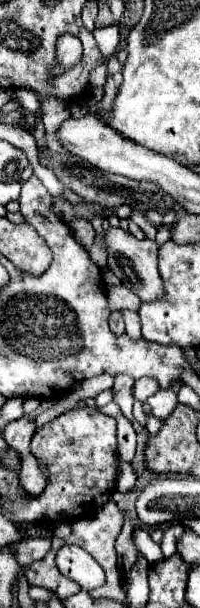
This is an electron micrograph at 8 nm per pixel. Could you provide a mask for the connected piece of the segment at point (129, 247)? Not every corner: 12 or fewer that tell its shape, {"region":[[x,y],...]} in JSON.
{"region":[[104,231],[107,266],[140,301],[162,293],[154,239]]}

